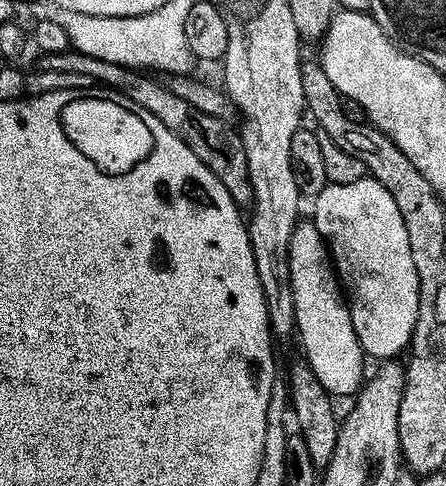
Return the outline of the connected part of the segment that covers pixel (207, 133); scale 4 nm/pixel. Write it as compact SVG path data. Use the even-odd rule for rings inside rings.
M73 50L45 54L41 59L40 68L43 72L67 72L76 78L87 76L90 79L87 81L122 92L140 106L144 106L148 114L156 114L156 118L160 118L160 122L164 122L164 126L168 126L168 130L172 130L172 134L176 134L176 138L180 138L180 142L184 142L184 146L188 146L188 150L192 150L192 154L196 154L196 158L200 158L200 162L204 162L204 166L208 166L208 170L212 170L216 178L220 178L220 186L228 190L232 202L237 204L239 209L246 210L253 205L252 180L248 178L248 154L244 154L242 133L233 123L212 118L212 114L204 114L204 110L196 110L196 106L184 102L184 98L172 94L165 83L157 84L151 75L125 68L122 64L104 62L100 58L92 58L88 54Z

